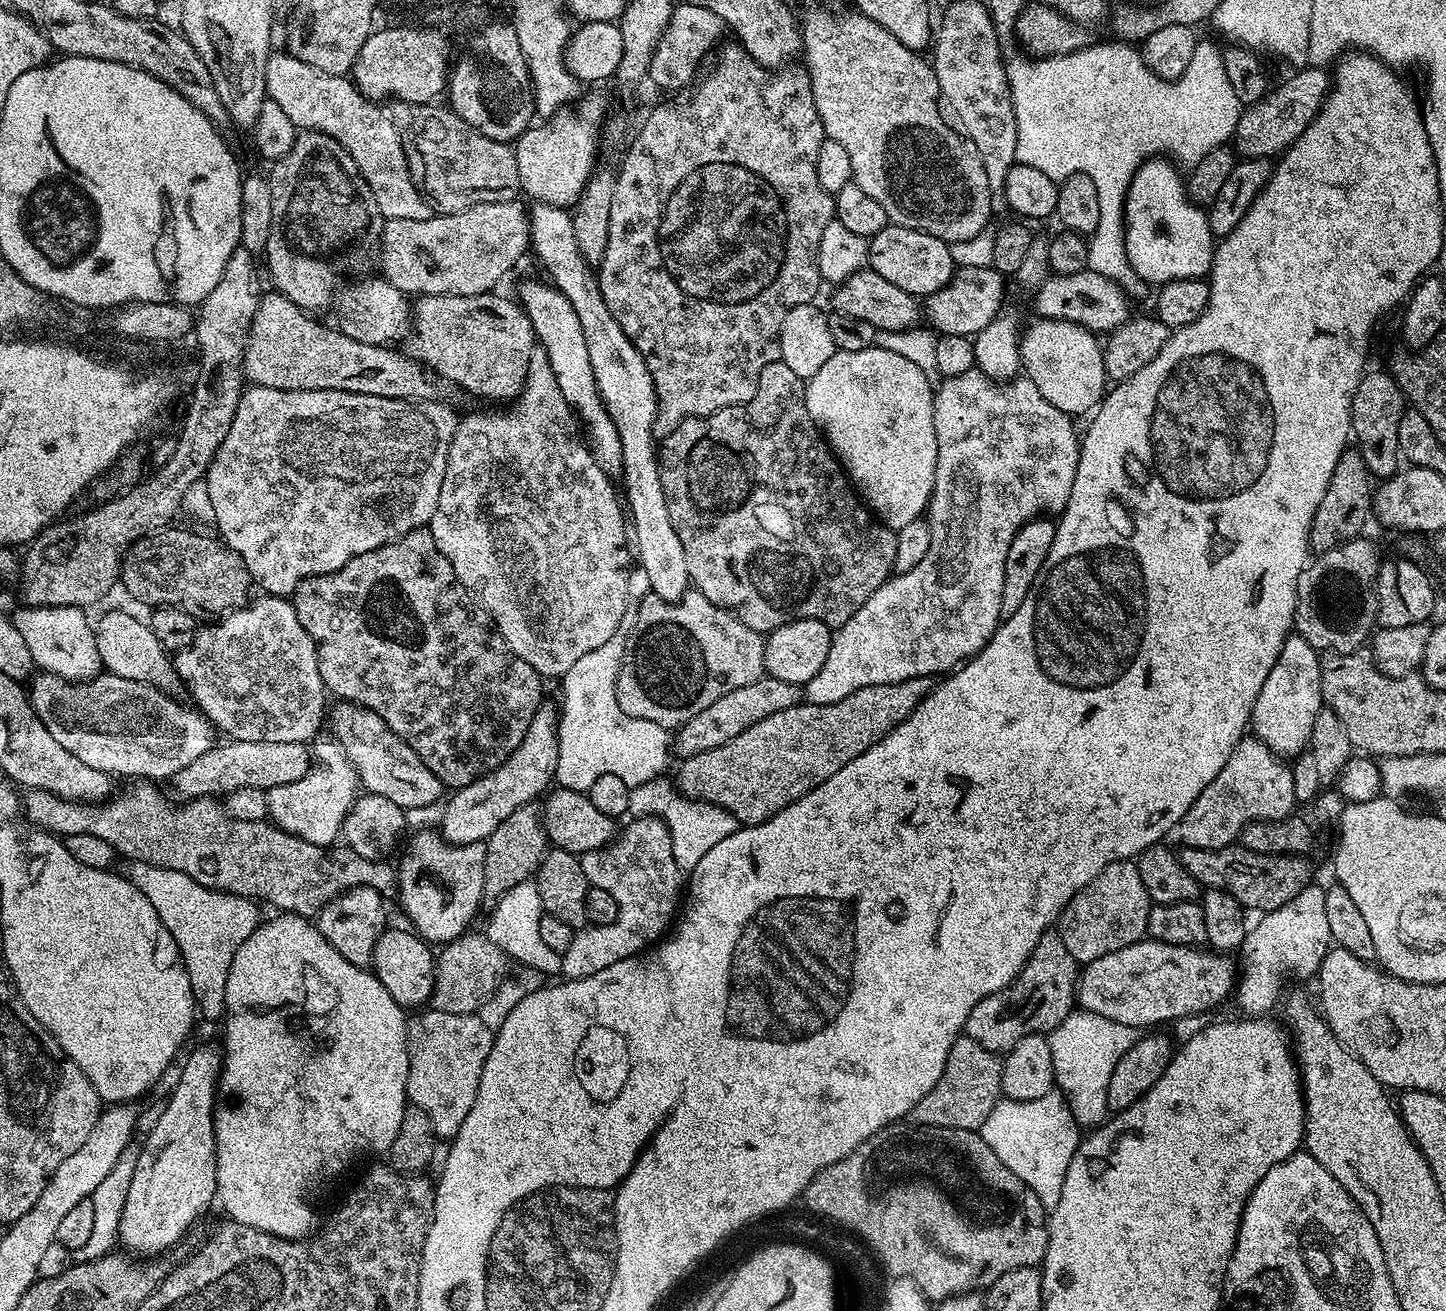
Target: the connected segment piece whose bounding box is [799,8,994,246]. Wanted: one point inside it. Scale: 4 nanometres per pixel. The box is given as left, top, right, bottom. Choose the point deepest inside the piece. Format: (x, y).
(879, 100)

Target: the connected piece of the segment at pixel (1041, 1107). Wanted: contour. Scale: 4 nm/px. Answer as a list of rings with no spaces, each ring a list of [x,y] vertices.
[[[1059,1090],[1050,1091],[1033,1101],[1001,1098],[990,1110],[990,1118],[978,1130],[980,1136],[998,1154],[1002,1166],[1010,1174],[1018,1172],[1063,1172],[1074,1158],[1074,1150],[1082,1139],[1081,1129],[1071,1116],[1070,1106]]]

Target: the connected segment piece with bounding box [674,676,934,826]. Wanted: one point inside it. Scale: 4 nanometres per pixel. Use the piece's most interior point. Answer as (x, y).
(754, 776)

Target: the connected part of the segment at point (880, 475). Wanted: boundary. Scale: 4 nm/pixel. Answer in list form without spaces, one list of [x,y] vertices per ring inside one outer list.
[[[875,346],[866,350],[850,350],[849,352],[836,350],[833,356],[823,363],[820,371],[806,380],[804,397],[806,398],[806,410],[810,410],[810,418],[820,429],[820,435],[824,437],[829,449],[840,461],[840,467],[844,469],[844,475],[848,477],[861,501],[867,505],[872,515],[881,524],[893,530],[899,530],[902,526],[910,526],[910,522],[921,519],[928,511],[928,503],[934,490],[934,470],[938,466],[938,438],[934,434],[933,395],[934,385],[927,381],[925,374],[922,374],[922,371],[914,366],[914,362],[902,358],[900,354],[891,350],[884,350]]]

